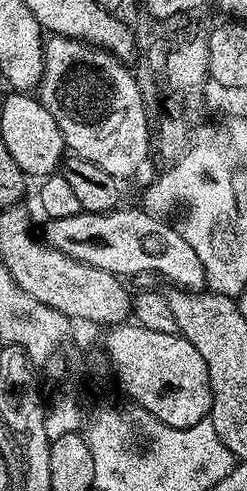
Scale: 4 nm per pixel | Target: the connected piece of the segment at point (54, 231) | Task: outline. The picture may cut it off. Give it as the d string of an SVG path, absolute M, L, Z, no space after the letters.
M121 206L112 212L86 212L81 211L70 218L48 220L45 223L42 239L54 250L69 255L80 263L89 264L100 270L109 271L110 274L121 278L128 276L144 276L147 272L157 272L180 290L200 290L205 287L206 279L202 270L202 262L198 262L198 254L194 254L194 246L186 242L183 231L179 227L171 228L167 219L151 216L143 207L127 208Z

